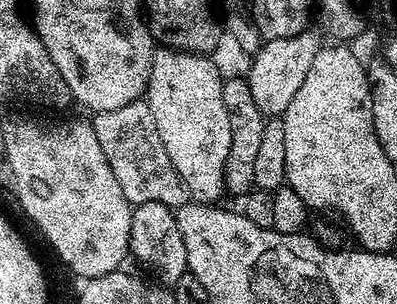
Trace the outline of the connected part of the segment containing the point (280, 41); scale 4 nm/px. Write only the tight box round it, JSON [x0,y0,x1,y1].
[247,28,323,117]

